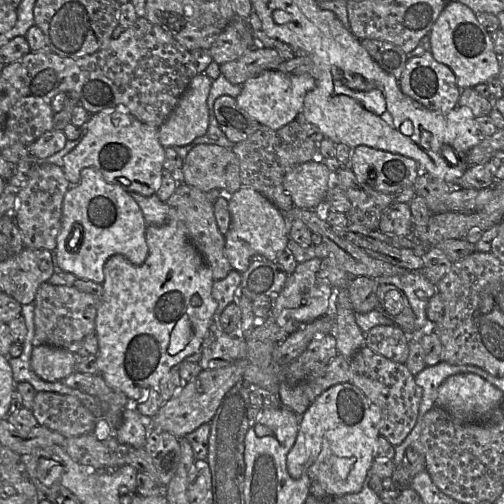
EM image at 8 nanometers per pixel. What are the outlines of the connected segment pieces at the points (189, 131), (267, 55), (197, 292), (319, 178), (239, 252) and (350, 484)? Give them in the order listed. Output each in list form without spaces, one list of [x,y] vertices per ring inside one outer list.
[[[197,74],[190,82],[178,104],[158,129],[161,145],[185,146],[206,134],[209,127],[208,95],[213,80]]]
[[[255,44],[235,61],[220,65],[221,74],[232,84],[243,85],[249,78],[255,77],[266,70],[277,70],[284,62],[278,50]]]
[[[167,221],[162,226],[147,226],[145,235],[148,256],[142,265],[132,264],[121,254],[106,261],[103,294],[95,321],[100,374],[110,387],[137,402],[144,396],[148,398],[150,390],[159,385],[172,367],[200,351],[218,306],[212,297],[214,279],[211,268],[190,242],[181,224]]]
[[[312,159],[290,168],[283,177],[283,187],[295,207],[314,210],[325,200],[331,173],[324,163]]]
[[[242,186],[230,196],[229,211],[231,223],[225,235],[225,255],[232,269],[241,274],[253,260],[277,261],[292,240],[289,238],[292,222],[287,222],[280,209],[250,186]]]
[[[352,383],[336,384],[320,394],[300,416],[296,441],[286,458],[287,471],[294,479],[307,475],[311,482],[318,482],[330,498],[357,493],[367,483],[380,428],[380,409]]]

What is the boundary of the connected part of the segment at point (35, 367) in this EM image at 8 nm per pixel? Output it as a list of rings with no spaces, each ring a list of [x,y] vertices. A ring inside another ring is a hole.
[[[39,345],[33,348],[31,368],[42,380],[47,382],[63,381],[76,372],[78,355],[67,349]]]

